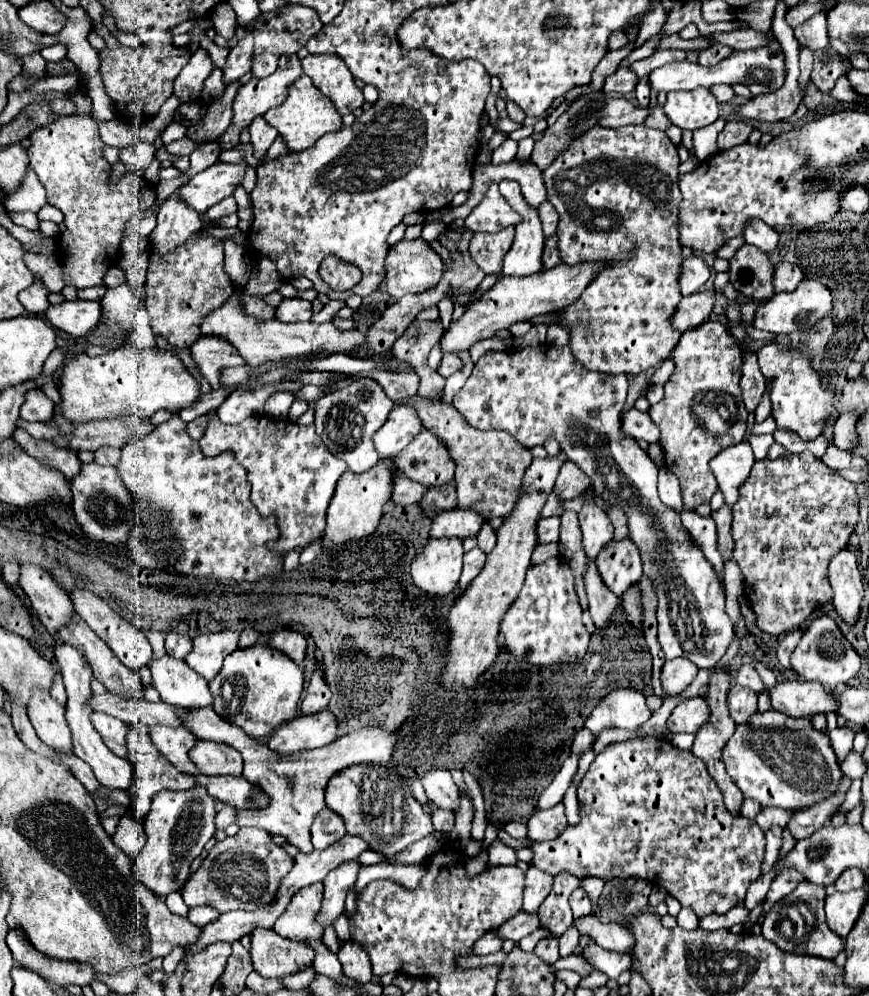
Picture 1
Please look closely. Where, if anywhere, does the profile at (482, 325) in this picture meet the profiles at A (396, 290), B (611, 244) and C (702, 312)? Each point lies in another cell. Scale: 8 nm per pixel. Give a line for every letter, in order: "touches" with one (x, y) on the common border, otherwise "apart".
A: apart
B: touches (585, 287)
C: apart

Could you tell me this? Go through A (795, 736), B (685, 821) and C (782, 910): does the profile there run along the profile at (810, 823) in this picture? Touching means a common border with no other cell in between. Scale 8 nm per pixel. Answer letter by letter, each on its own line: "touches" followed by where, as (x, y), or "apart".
A: touches (825, 799)
B: apart
C: apart

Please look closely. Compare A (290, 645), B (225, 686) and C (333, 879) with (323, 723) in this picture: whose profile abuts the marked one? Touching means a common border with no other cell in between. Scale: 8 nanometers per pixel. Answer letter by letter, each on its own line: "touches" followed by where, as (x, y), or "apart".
A: apart
B: touches (283, 723)
C: apart

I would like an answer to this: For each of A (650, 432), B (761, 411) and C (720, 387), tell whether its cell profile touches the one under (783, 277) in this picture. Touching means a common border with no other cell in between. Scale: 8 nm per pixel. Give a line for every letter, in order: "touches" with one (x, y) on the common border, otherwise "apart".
A: apart
B: apart
C: apart

